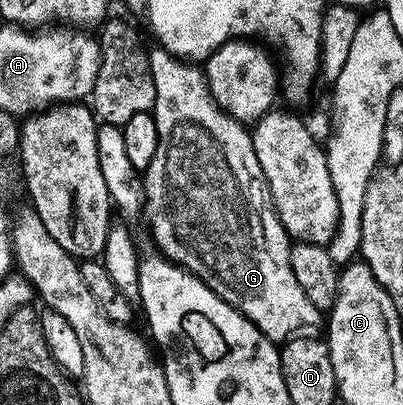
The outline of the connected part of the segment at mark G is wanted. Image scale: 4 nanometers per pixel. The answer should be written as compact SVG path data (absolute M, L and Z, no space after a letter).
M155 46L150 49L151 73L155 87L155 107L153 113L156 120L157 142L156 153L145 171L145 179L141 188L145 199L141 204L141 212L147 215L147 224L151 227L151 236L160 248L162 255L172 264L187 269L198 280L203 280L227 304L238 308L244 316L250 318L270 340L283 342L300 330L307 330L310 324L321 320L320 309L305 298L305 290L301 290L301 282L297 282L297 274L293 274L291 265L291 245L288 240L251 240L251 232L245 232L237 226L237 188L245 188L235 174L229 158L221 156L217 150L217 142L213 142L210 151L214 153L215 164L207 164L194 172L191 160L201 155L199 144L191 136L190 129L197 124L201 114L207 114L215 104L211 91L207 89L207 78L202 67L188 62L178 56L171 55L163 48Z

